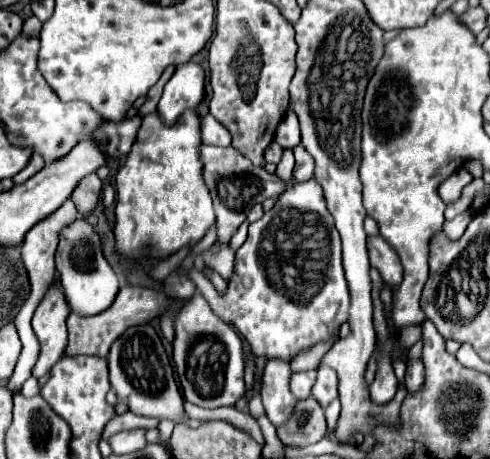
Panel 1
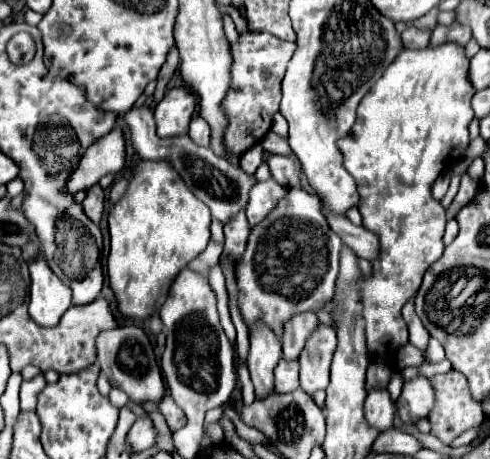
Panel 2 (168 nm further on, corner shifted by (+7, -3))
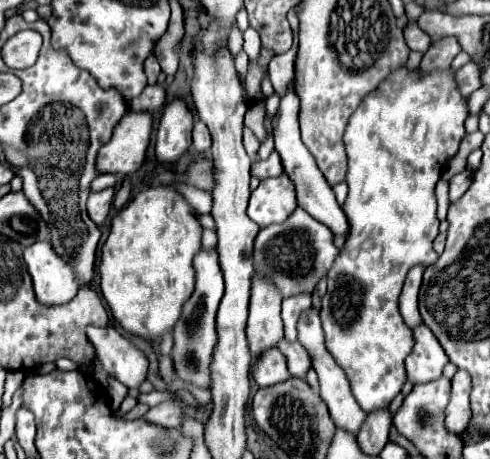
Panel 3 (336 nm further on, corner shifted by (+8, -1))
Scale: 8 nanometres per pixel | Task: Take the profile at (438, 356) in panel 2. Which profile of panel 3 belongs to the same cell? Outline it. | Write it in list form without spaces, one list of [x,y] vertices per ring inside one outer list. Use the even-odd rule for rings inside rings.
[[[426,325],[414,331],[414,351],[406,359],[406,373],[412,383],[428,383],[442,377],[442,367],[448,363],[444,349]]]

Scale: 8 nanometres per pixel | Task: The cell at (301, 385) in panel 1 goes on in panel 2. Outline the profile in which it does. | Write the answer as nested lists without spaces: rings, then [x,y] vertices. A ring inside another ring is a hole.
[[[281,359],[277,363],[277,369],[275,369],[275,393],[291,393],[291,391],[295,391],[299,387],[297,373],[299,373],[297,361]]]

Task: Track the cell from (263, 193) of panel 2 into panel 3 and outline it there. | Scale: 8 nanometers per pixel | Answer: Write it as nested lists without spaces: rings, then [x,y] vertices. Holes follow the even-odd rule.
[[[288,175],[262,179],[250,195],[248,217],[260,227],[266,227],[270,223],[286,221],[286,217],[296,209],[296,205],[298,203],[294,183],[288,179]]]

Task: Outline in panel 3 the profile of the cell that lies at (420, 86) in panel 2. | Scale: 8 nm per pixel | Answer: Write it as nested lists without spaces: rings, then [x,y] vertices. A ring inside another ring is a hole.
[[[400,67],[388,75],[376,91],[368,93],[352,113],[352,119],[348,119],[348,127],[344,131],[344,149],[348,155],[348,199],[342,209],[348,215],[350,233],[346,247],[328,271],[328,293],[322,297],[320,319],[326,335],[326,349],[346,371],[350,383],[356,385],[356,401],[366,413],[388,407],[406,381],[404,359],[410,355],[416,341],[398,313],[398,297],[412,267],[428,267],[438,259],[438,253],[432,247],[440,225],[434,187],[440,179],[442,163],[458,152],[464,137],[466,117],[468,99],[460,95],[452,67],[450,71],[430,71],[428,75],[420,73],[420,67]]]

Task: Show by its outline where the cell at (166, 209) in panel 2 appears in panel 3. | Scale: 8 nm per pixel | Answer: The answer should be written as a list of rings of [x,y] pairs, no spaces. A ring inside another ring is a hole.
[[[150,185],[142,193],[134,195],[126,207],[112,219],[112,231],[108,241],[102,247],[100,261],[100,287],[102,295],[108,301],[112,317],[122,325],[126,333],[158,341],[164,331],[172,331],[174,323],[180,317],[184,301],[194,291],[194,269],[192,259],[202,249],[202,225],[196,217],[196,211],[170,185]]]

